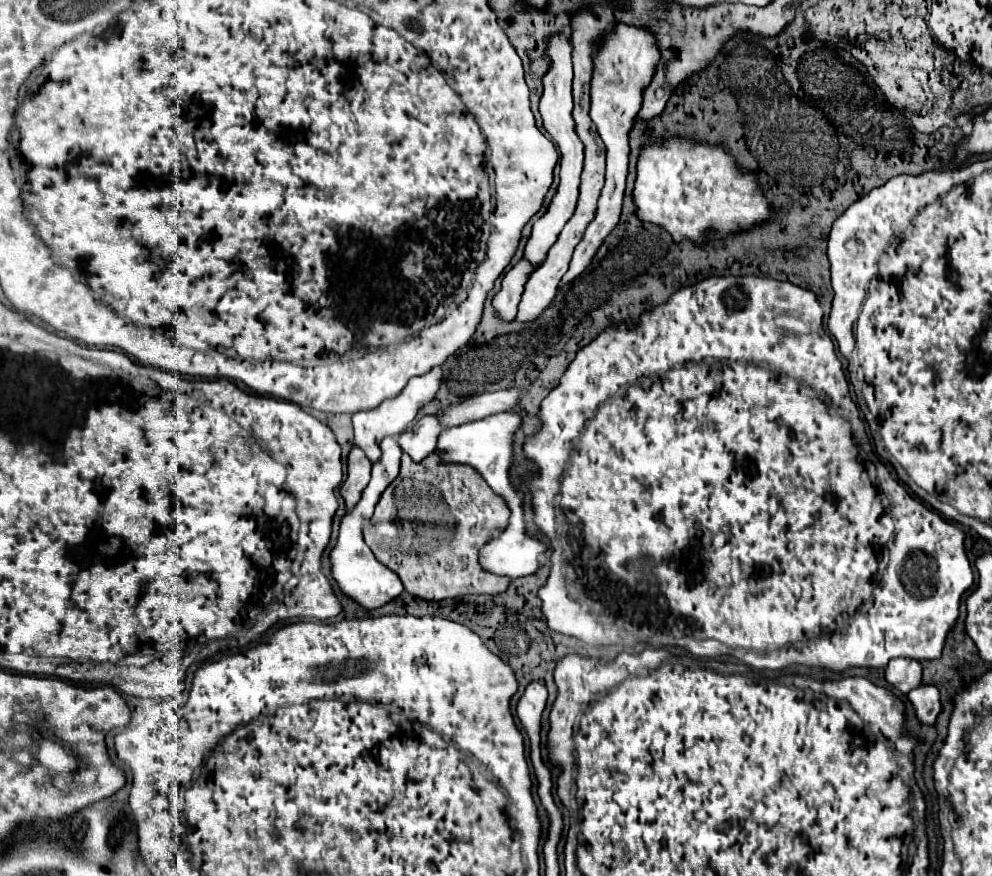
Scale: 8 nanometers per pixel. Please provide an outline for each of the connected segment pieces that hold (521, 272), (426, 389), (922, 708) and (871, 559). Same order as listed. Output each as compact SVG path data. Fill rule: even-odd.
M525 257L515 265L511 267L505 277L503 277L503 283L501 283L501 291L495 295L493 299L493 305L497 309L497 315L503 319L503 321L513 321L515 315L517 315L517 305L521 301L521 295L523 295L523 287L529 279L529 275L535 271L537 267L527 261Z
M433 367L431 371L413 377L413 379L407 383L407 387L405 387L395 399L387 399L387 401L383 401L383 403L381 403L379 407L375 407L375 409L355 413L355 415L353 415L355 445L359 445L371 461L377 461L377 459L381 457L381 449L379 449L381 439L383 439L383 437L395 437L395 435L403 433L405 427L415 419L417 411L419 411L423 405L427 405L427 403L431 403L431 401L435 399L435 393L439 391L441 381L443 381L443 369L441 369L441 367Z
M921 685L917 689L913 689L907 699L913 703L917 717L921 723L925 725L935 725L935 719L941 711L941 703L939 703L939 689L935 685Z
M733 275L707 277L697 285L679 289L665 305L655 307L653 311L641 315L641 321L639 321L637 327L629 329L625 323L613 325L613 327L605 329L605 333L601 333L595 341L591 341L589 345L585 345L577 353L577 357L573 359L573 363L569 365L569 369L561 377L561 383L541 403L541 421L543 421L541 431L533 439L529 439L525 443L525 459L529 461L529 465L533 465L533 469L529 469L523 479L525 479L525 485L533 493L535 525L539 527L539 531L543 535L547 535L551 539L551 549L553 549L553 557L551 557L553 565L551 565L549 579L547 579L545 587L539 589L539 597L543 601L543 613L545 613L547 625L553 631L559 631L559 633L565 633L565 635L573 635L573 637L589 643L589 645L613 645L615 643L615 645L623 645L623 647L635 647L637 643L647 643L647 645L653 645L653 647L683 645L683 647L691 649L691 637L683 637L683 633L691 633L691 629L699 629L699 621L703 621L703 637L705 639L723 641L731 649L747 647L747 649L753 649L757 653L763 653L763 651L775 651L775 649L785 647L787 649L785 667L793 665L793 663L795 665L803 663L803 665L811 665L811 667L831 667L835 671L843 671L847 667L859 667L859 665L861 667L885 667L893 657L913 657L917 661L939 659L941 657L947 631L955 625L955 621L959 617L961 595L969 587L973 587L973 571L971 571L969 559L967 559L965 549L963 549L965 533L959 527L947 523L937 511L927 509L917 499L907 497L907 491L899 483L889 479L887 487L885 487L887 481L883 481L883 485L881 485L879 475L877 475L879 459L873 453L873 447L871 447L869 437L865 433L865 423L859 419L857 405L853 403L853 399L849 395L849 385L847 385L845 373L841 369L841 361L835 355L831 337L825 335L821 319L823 319L823 311L821 311L821 305L817 303L817 297L811 291L801 289L801 287L797 287L793 283L777 281L777 279L771 279L771 277L733 277ZM783 317L795 317L795 319L801 319L803 323L795 323L795 327L799 327L799 329L791 331L787 327L781 327L781 325L787 325L787 323L781 321ZM785 333L791 333L793 339L787 339Z

